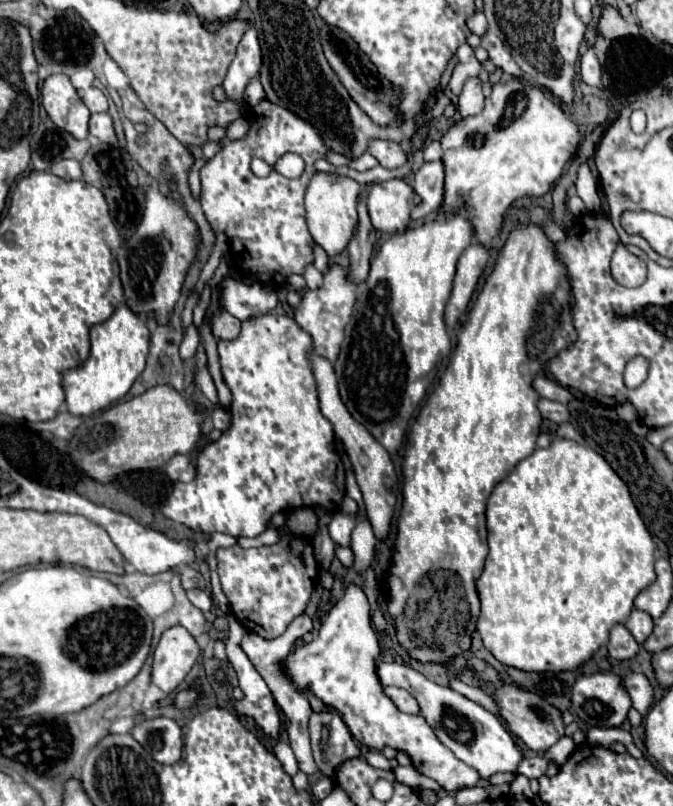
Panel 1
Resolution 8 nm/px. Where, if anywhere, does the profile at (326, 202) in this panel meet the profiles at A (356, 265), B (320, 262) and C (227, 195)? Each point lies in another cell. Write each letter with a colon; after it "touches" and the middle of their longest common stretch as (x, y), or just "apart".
A: touches (357, 217)
B: touches (322, 247)
C: touches (304, 208)

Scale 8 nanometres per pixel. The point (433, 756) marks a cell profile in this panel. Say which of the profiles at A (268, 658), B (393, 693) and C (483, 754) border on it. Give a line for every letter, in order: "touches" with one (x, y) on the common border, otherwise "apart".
A: touches (287, 671)
B: touches (396, 705)
C: touches (449, 747)

